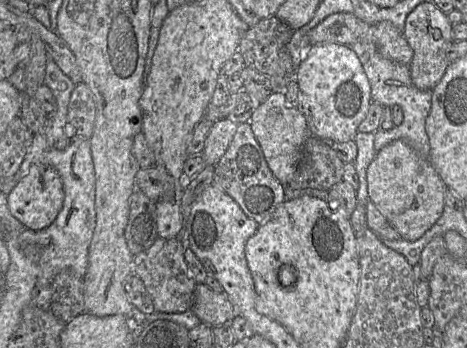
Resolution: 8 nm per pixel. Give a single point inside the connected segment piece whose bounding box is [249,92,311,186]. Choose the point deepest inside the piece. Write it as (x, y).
(280, 129)

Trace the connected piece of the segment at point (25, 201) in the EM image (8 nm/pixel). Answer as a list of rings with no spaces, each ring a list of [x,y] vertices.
[[[32,164],[27,175],[22,177],[7,195],[11,214],[25,227],[32,230],[46,229],[62,209],[64,189],[58,172],[50,165]]]

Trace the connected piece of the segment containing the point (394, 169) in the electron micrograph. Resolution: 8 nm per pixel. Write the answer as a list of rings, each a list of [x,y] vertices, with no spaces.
[[[394,140],[376,153],[367,168],[368,197],[397,230],[402,240],[416,241],[441,217],[445,206],[446,186],[429,160],[422,159],[403,140]]]

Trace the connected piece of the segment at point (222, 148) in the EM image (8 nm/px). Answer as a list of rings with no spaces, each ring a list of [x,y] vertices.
[[[223,118],[213,124],[204,144],[202,157],[208,165],[215,166],[225,154],[237,129],[230,118]]]

